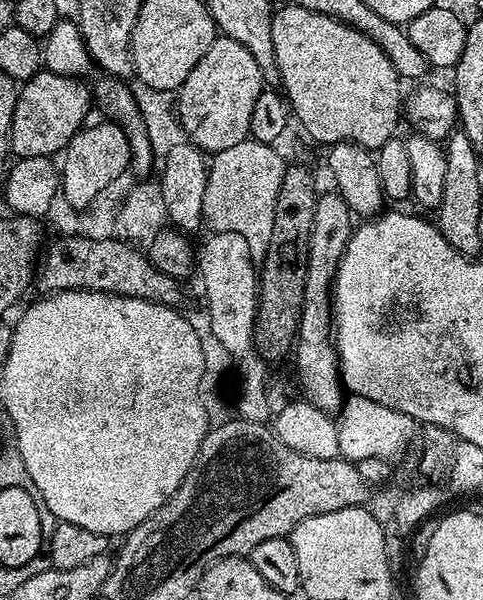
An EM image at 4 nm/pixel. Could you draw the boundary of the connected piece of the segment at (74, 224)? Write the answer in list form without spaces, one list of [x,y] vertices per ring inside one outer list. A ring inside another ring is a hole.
[[[129,171],[108,183],[84,211],[78,211],[65,197],[58,195],[51,199],[47,214],[47,221],[58,229],[58,234],[84,235],[95,241],[124,241],[137,247],[149,246],[153,236],[166,226],[167,220],[167,208],[158,182],[153,179],[137,182]]]

